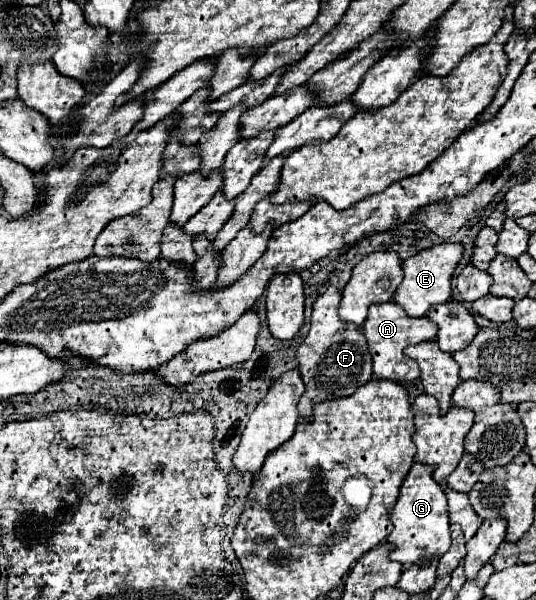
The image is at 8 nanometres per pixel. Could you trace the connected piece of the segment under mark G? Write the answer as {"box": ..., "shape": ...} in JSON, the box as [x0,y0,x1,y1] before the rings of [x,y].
{"box":[388,462,452,568],"shape":[[[416,462],[400,488],[396,508],[390,512],[390,520],[394,524],[394,530],[388,536],[388,542],[394,546],[392,560],[404,564],[404,568],[408,568],[410,564],[422,564],[424,556],[442,556],[452,542],[448,522],[448,500],[440,484],[434,482],[432,472],[434,466]]]}

